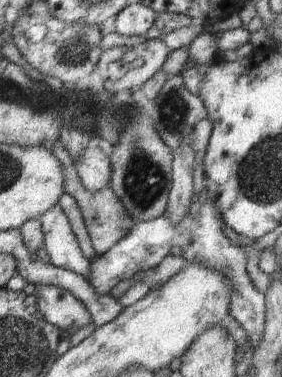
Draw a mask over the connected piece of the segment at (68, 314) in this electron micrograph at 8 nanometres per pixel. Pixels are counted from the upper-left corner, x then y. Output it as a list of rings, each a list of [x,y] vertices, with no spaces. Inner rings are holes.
[[[47,284],[34,285],[36,304],[49,323],[73,333],[93,322],[88,309],[66,289]]]

